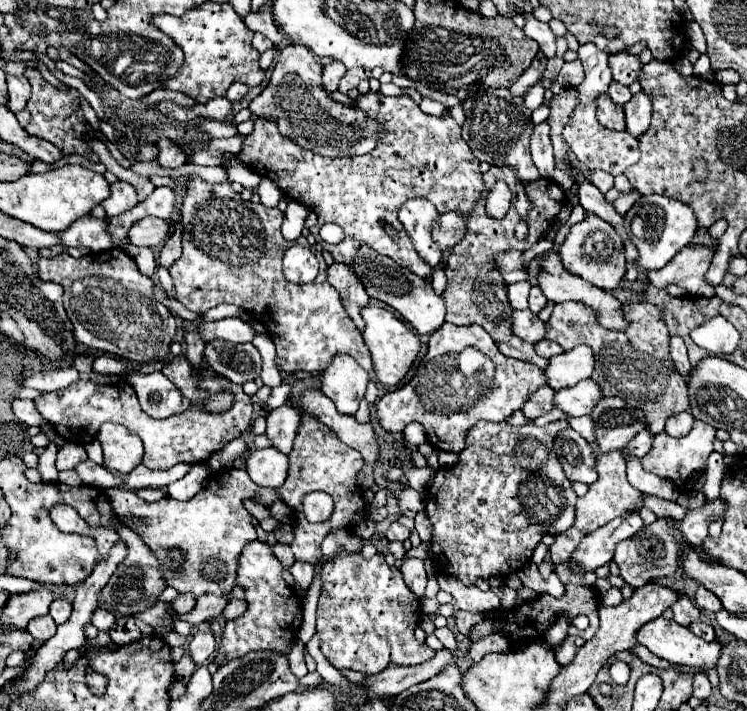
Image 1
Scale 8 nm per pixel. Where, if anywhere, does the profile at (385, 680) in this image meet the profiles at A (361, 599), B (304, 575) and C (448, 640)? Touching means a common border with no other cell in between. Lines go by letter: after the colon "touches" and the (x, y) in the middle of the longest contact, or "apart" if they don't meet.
A: touches (402, 665)
B: apart
C: touches (450, 649)

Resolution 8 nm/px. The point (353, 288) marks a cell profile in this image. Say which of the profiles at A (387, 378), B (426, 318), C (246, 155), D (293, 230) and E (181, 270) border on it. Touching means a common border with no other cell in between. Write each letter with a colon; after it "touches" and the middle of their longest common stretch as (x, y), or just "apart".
A: touches (362, 317)
B: touches (360, 280)
C: touches (342, 262)
D: apart
E: touches (341, 301)

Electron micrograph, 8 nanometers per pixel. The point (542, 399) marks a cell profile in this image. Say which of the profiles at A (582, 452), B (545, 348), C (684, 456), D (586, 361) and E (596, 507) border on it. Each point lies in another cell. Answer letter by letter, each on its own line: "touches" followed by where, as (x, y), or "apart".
A: apart
B: apart
C: apart
D: touches (550, 387)
E: touches (535, 417)

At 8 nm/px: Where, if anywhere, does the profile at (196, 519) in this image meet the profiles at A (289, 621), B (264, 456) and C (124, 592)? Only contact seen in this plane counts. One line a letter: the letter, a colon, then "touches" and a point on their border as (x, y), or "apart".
A: touches (238, 559)
B: touches (256, 483)
C: touches (152, 552)

